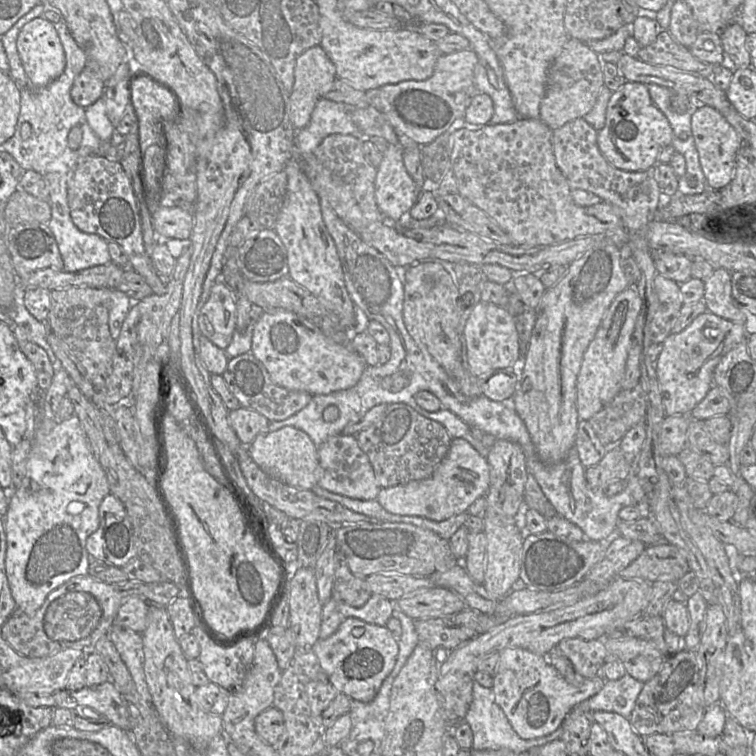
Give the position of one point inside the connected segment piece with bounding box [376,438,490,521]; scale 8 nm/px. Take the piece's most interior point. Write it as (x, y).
(463, 476)

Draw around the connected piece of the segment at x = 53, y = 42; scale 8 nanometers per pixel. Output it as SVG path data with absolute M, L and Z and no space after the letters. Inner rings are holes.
M34 18L20 30L16 48L30 88L43 88L65 69L64 51L53 23Z

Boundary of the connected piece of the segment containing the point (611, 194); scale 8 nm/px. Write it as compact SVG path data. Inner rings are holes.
M583 118L572 120L552 133L556 164L571 189L582 189L600 197L601 202L619 210L627 230L639 230L655 220L661 192L655 178L655 166L644 171L624 171L611 165L597 145L598 131Z

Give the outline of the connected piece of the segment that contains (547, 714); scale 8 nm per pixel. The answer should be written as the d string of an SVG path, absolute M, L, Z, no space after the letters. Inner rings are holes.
M523 648L501 650L492 678L491 688L496 703L517 735L523 739L540 738L554 732L569 712L597 694L605 684L603 677L596 676L584 679L578 686L571 685L549 663L547 656Z

